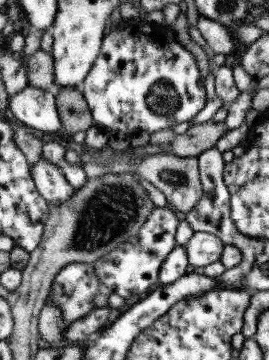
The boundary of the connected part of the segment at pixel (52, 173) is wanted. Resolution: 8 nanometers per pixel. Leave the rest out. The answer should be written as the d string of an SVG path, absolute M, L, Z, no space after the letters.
M43 157L31 167L31 172L39 194L48 201L58 204L65 202L77 191L65 179L61 167Z

